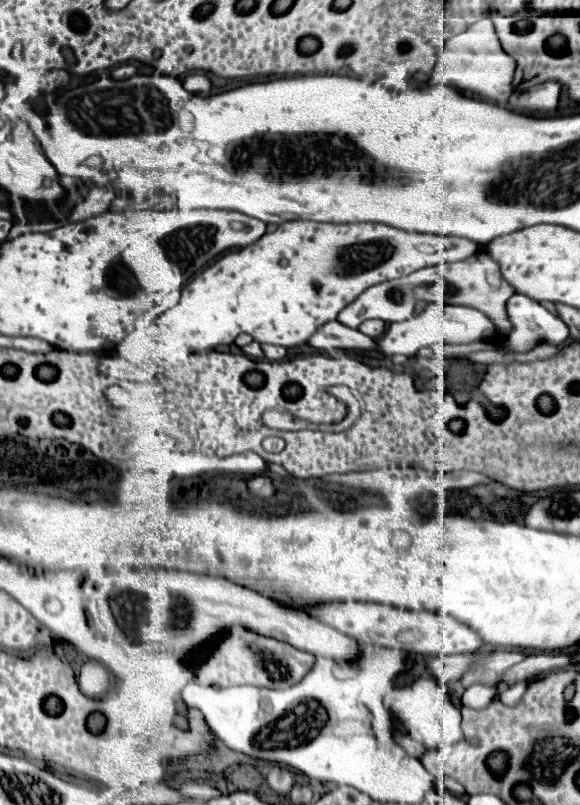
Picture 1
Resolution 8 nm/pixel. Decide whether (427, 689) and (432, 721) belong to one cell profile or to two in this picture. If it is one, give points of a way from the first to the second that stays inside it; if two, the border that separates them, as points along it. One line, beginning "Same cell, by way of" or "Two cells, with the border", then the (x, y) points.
Same cell, by way of (425, 705)

